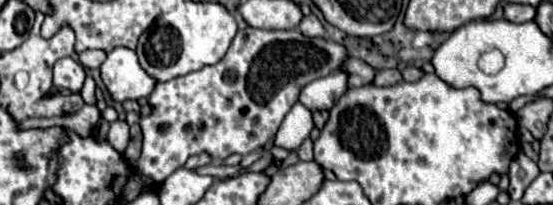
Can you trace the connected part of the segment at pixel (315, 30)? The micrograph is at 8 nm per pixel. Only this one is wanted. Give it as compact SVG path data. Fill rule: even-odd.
M303 16L303 20L299 22L299 30L303 36L325 36L323 24L317 20L317 16Z

